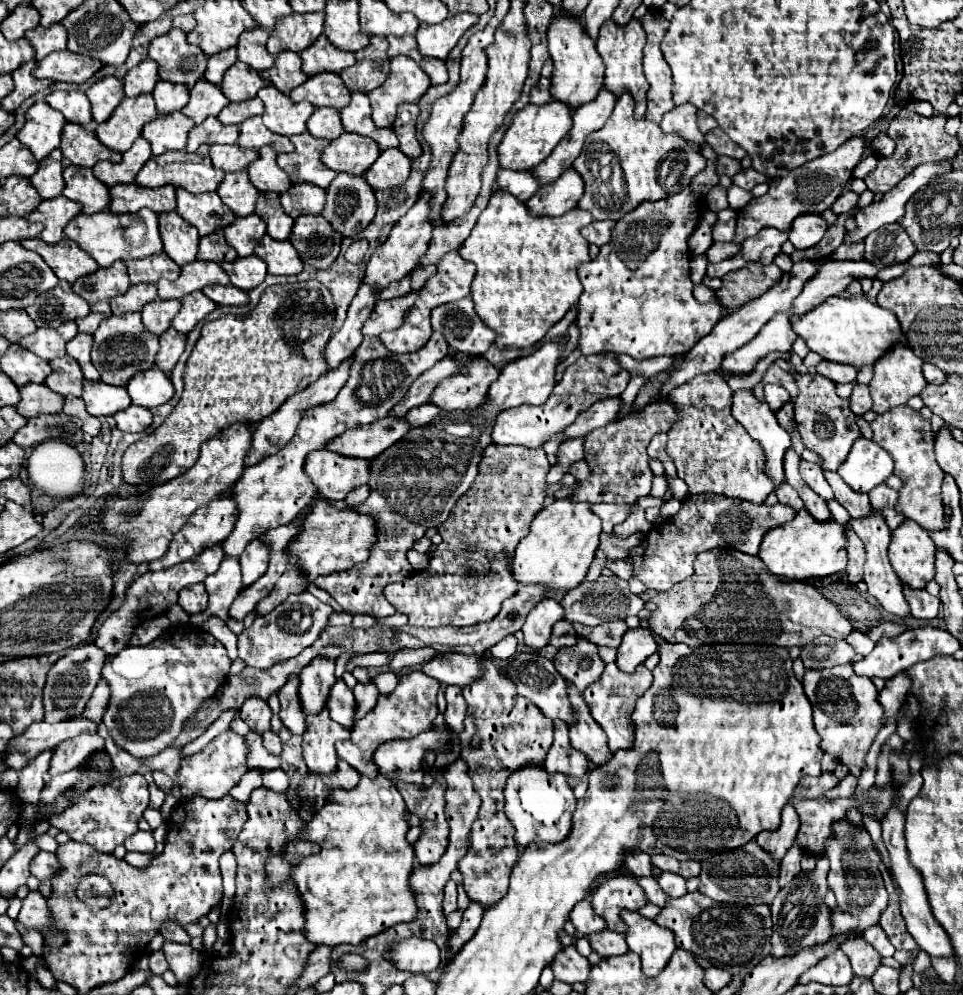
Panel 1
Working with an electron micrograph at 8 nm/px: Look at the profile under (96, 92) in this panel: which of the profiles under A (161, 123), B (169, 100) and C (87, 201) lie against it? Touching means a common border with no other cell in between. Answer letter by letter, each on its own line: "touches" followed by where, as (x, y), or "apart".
A: apart
B: apart
C: apart

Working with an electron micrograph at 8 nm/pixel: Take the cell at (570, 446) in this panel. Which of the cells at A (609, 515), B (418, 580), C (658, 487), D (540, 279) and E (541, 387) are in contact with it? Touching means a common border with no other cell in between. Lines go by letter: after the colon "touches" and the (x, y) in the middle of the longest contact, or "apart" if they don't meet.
A: apart
B: touches (547, 476)
C: apart
D: apart
E: apart

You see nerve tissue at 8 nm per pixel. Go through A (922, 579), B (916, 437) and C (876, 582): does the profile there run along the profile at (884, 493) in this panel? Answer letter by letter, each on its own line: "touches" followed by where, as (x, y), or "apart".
A: touches (899, 524)
B: touches (897, 507)
C: touches (882, 516)

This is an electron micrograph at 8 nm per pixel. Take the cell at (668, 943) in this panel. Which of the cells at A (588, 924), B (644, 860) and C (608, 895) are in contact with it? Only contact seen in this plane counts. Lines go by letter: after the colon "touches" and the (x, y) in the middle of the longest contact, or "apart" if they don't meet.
A: apart
B: apart
C: touches (623, 918)

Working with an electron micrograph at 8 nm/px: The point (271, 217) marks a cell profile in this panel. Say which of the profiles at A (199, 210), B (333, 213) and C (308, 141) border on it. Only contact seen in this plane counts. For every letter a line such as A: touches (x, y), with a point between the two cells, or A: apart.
A: apart
B: apart
C: apart

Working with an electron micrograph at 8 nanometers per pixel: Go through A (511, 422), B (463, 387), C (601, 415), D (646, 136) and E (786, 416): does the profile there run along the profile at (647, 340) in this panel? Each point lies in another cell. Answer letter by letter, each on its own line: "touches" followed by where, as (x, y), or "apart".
A: touches (600, 353)
B: apart
C: apart
D: touches (651, 200)
E: apart

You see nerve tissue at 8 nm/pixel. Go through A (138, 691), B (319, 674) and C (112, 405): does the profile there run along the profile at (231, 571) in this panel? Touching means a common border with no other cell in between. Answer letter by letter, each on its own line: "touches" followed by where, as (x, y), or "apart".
A: touches (195, 624)
B: apart
C: apart

